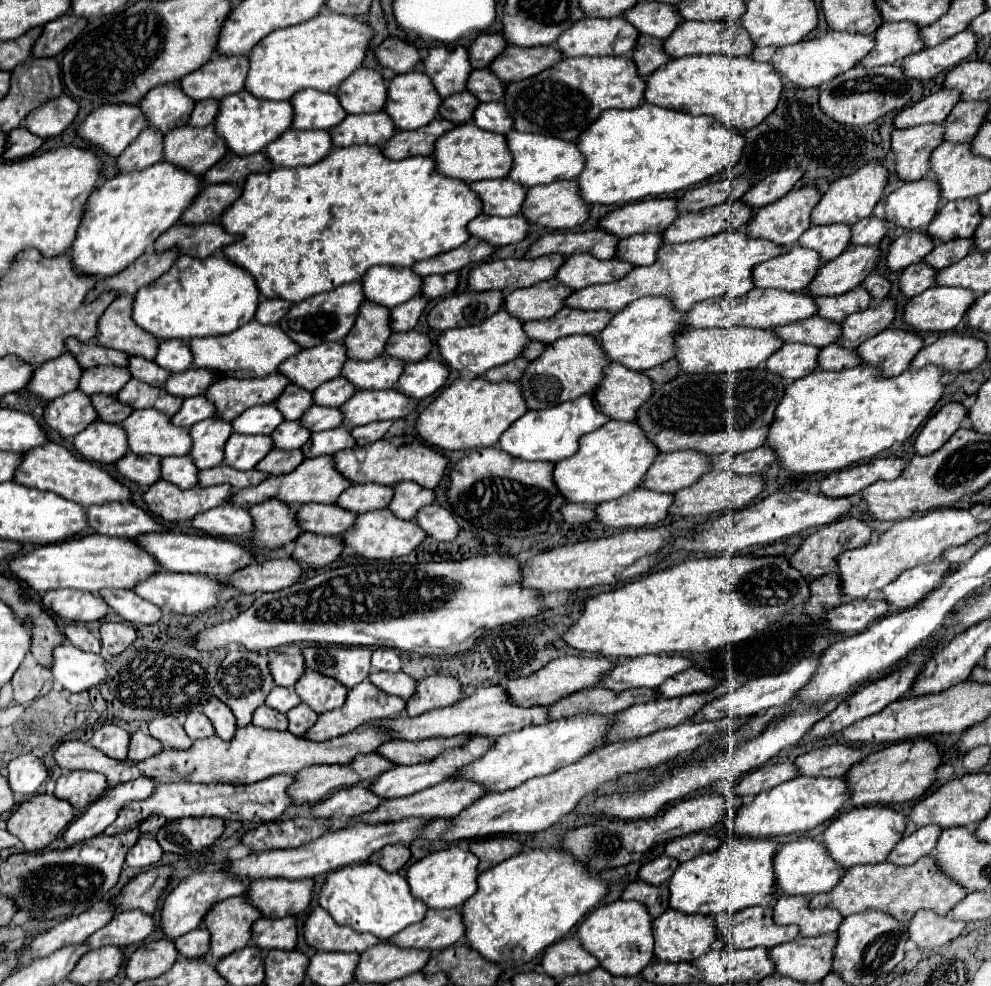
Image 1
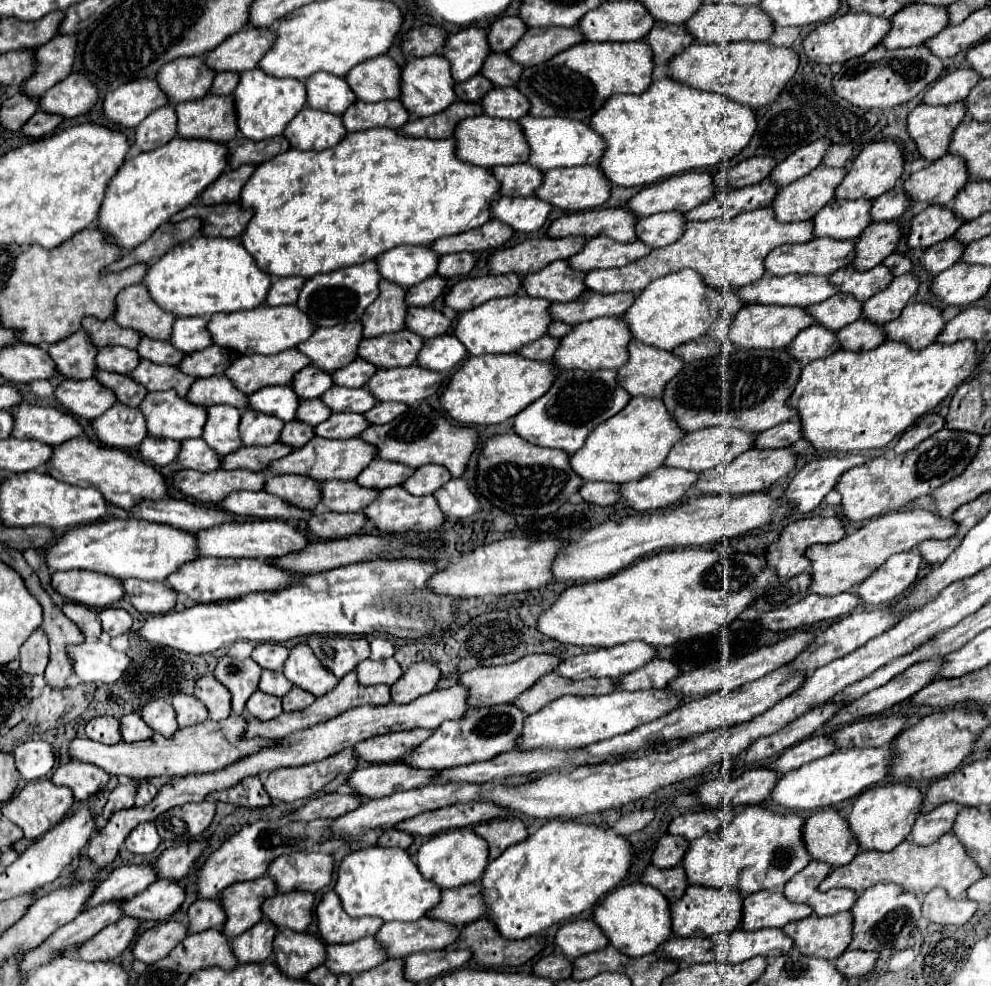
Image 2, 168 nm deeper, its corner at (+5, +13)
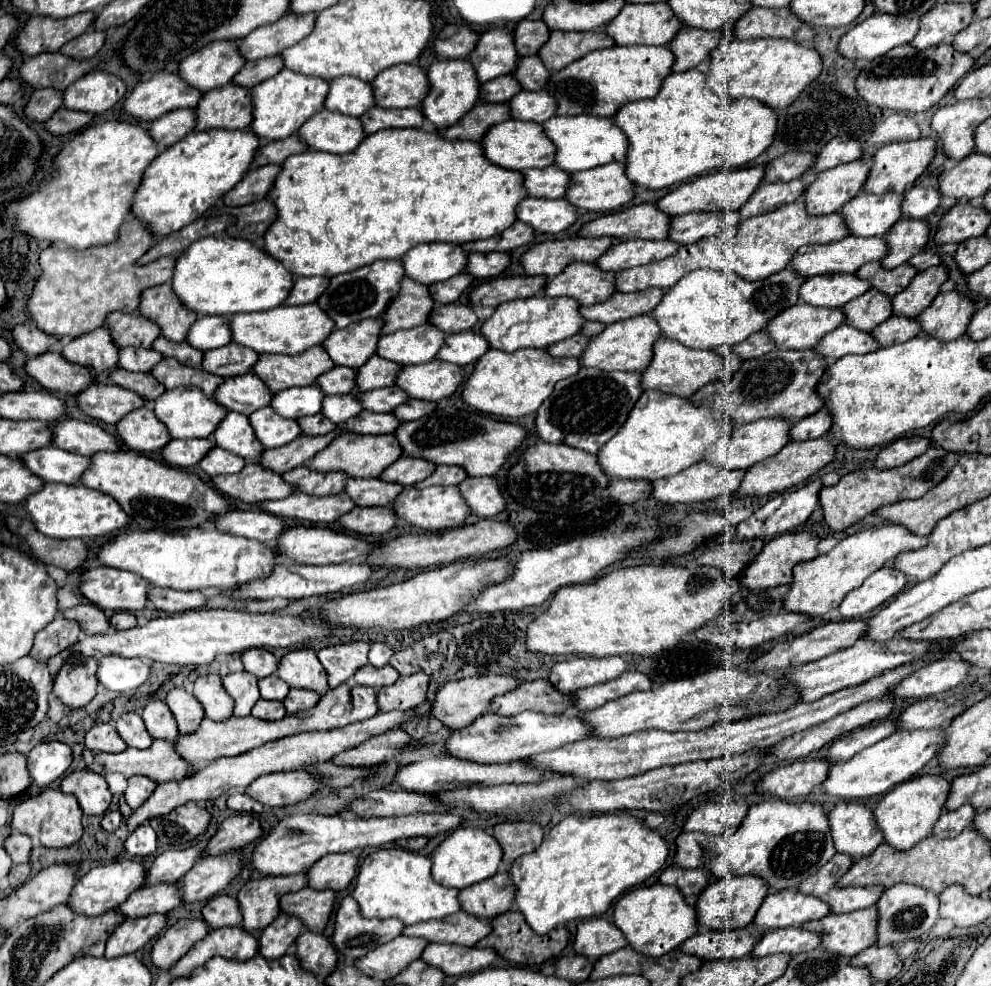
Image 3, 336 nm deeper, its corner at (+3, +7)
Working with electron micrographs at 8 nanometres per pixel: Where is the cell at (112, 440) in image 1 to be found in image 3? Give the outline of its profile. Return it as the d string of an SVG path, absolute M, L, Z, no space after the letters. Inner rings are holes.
M144 405L118 421L118 437L124 447L140 453L158 451L168 443L168 431L156 419L150 405Z

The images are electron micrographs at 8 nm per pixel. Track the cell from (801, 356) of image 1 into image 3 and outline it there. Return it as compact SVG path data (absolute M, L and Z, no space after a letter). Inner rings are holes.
M842 323L840 327L836 327L834 331L826 333L818 345L814 347L814 351L818 355L822 355L828 363L844 357L844 355L850 355L850 353L868 353L868 351L876 351L878 345L876 341L870 337L870 333L864 333L864 331L858 331L858 329L852 329L848 327L846 323Z

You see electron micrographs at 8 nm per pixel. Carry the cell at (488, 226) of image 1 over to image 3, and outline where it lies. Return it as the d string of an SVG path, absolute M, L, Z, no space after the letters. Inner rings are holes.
M526 197L516 207L518 221L530 225L536 233L558 233L572 225L578 217L566 199L534 199Z

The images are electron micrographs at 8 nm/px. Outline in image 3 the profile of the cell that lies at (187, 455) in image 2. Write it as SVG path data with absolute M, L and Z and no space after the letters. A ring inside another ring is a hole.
M212 447L212 451L206 453L204 461L200 461L200 469L206 471L208 475L228 475L228 473L236 473L244 467L244 459L242 457L236 457L234 453L230 451L224 451L220 447Z

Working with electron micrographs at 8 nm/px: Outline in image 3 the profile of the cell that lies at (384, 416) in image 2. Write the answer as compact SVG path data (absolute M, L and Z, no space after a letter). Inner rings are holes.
M406 401L402 405L398 405L392 415L400 421L400 423L406 423L406 421L414 421L414 419L420 419L428 413L432 413L432 409L436 407L436 403L430 403L430 401Z

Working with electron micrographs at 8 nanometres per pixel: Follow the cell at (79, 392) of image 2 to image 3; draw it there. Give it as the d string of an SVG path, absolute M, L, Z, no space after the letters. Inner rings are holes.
M90 385L76 395L78 409L104 423L118 423L126 413L144 405L144 399L118 385Z

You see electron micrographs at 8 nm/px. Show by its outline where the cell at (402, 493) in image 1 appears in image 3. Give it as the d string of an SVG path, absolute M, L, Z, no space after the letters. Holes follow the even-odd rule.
M440 465L440 467L436 467L436 471L434 471L428 479L416 483L414 487L416 487L416 489L424 489L424 487L432 487L432 485L460 485L460 481L464 481L466 477L468 477L468 475L466 475L464 469L460 469L460 467Z

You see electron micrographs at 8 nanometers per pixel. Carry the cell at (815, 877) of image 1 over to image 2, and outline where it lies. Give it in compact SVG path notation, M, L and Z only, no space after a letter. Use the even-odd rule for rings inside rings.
M822 809L818 813L814 813L806 825L804 825L804 841L806 841L806 849L808 853L818 859L818 861L826 861L832 867L842 867L848 865L860 851L854 835L850 835L850 827L846 823L846 817L836 811L836 809Z

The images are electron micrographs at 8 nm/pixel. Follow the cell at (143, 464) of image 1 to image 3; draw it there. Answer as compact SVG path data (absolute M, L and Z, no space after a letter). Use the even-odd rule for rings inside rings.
M172 439L162 447L162 459L170 467L190 467L196 465L210 447L214 447L210 439Z

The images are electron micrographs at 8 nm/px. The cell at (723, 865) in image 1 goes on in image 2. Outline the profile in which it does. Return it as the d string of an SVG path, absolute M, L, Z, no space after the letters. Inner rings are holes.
M750 805L726 827L690 841L688 853L682 859L688 883L714 889L738 889L742 893L782 889L786 881L812 861L802 843L802 823L806 823L802 815L782 815L762 805Z

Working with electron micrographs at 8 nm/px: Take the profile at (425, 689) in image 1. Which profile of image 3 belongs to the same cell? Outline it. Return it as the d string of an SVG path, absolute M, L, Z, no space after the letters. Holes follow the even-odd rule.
M414 673L400 677L394 685L378 689L380 711L410 711L426 701L430 677L426 673Z

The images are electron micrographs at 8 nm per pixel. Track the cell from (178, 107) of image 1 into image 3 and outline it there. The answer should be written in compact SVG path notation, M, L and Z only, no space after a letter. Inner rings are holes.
M220 41L216 45L206 45L192 53L192 57L180 61L178 75L190 87L206 93L228 85L240 67L244 67L244 61L240 61L240 55L236 53L236 41Z

